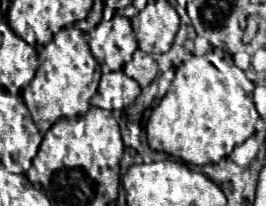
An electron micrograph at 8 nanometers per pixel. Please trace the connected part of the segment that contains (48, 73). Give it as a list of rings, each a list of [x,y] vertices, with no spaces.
[[[66,27],[40,51],[40,65],[36,77],[22,90],[23,100],[31,117],[44,135],[58,119],[84,115],[90,109],[90,99],[94,97],[100,81],[100,69],[90,53],[86,35],[76,27]]]

